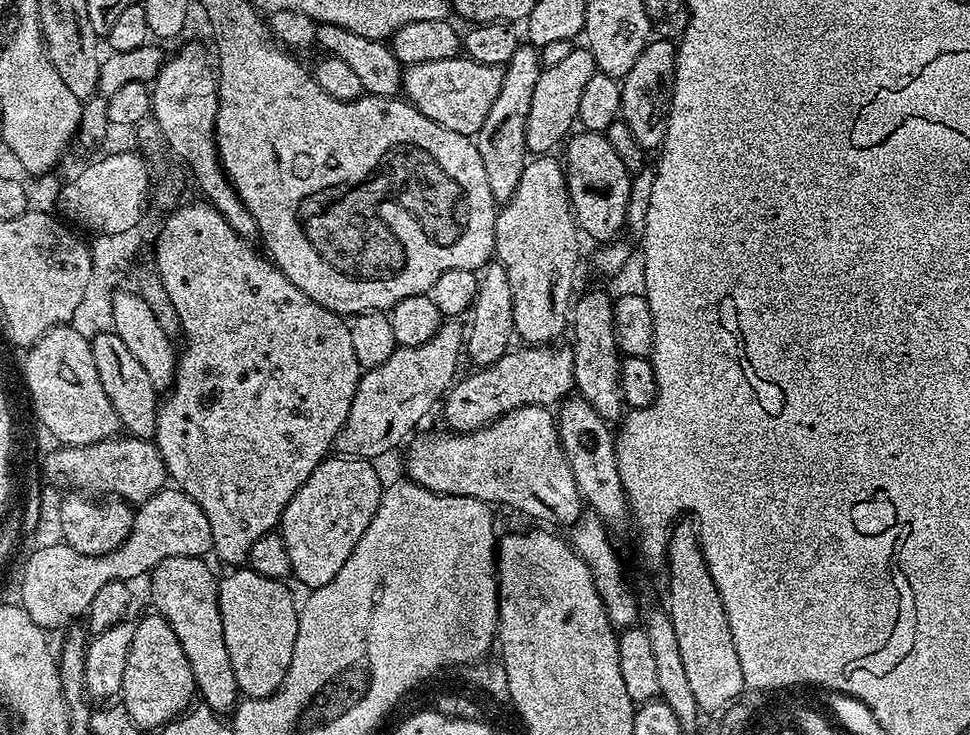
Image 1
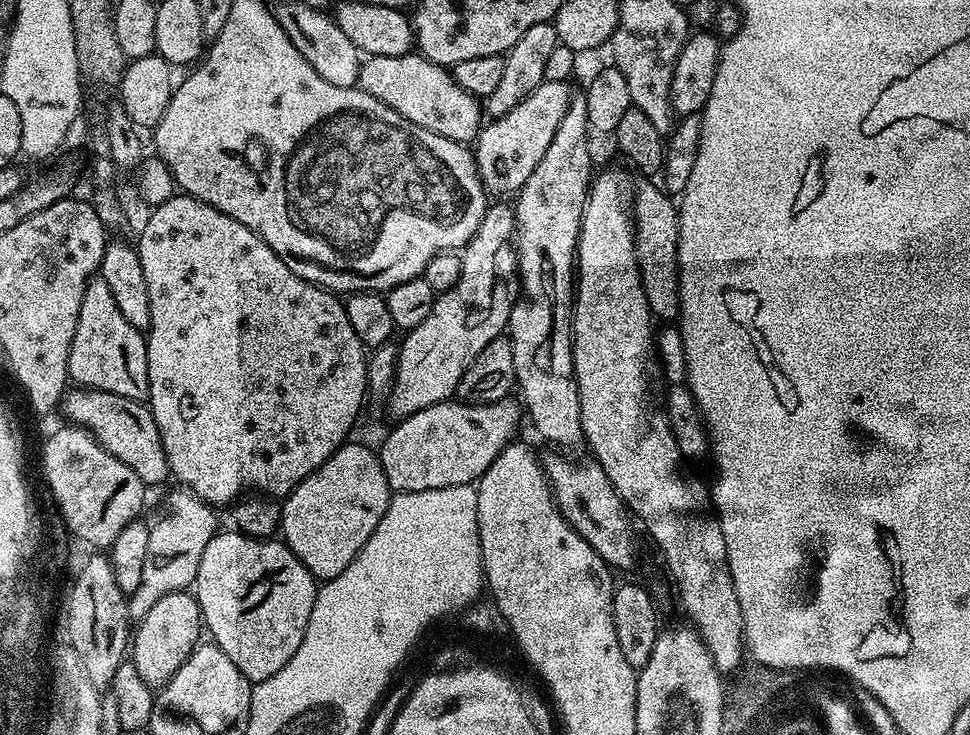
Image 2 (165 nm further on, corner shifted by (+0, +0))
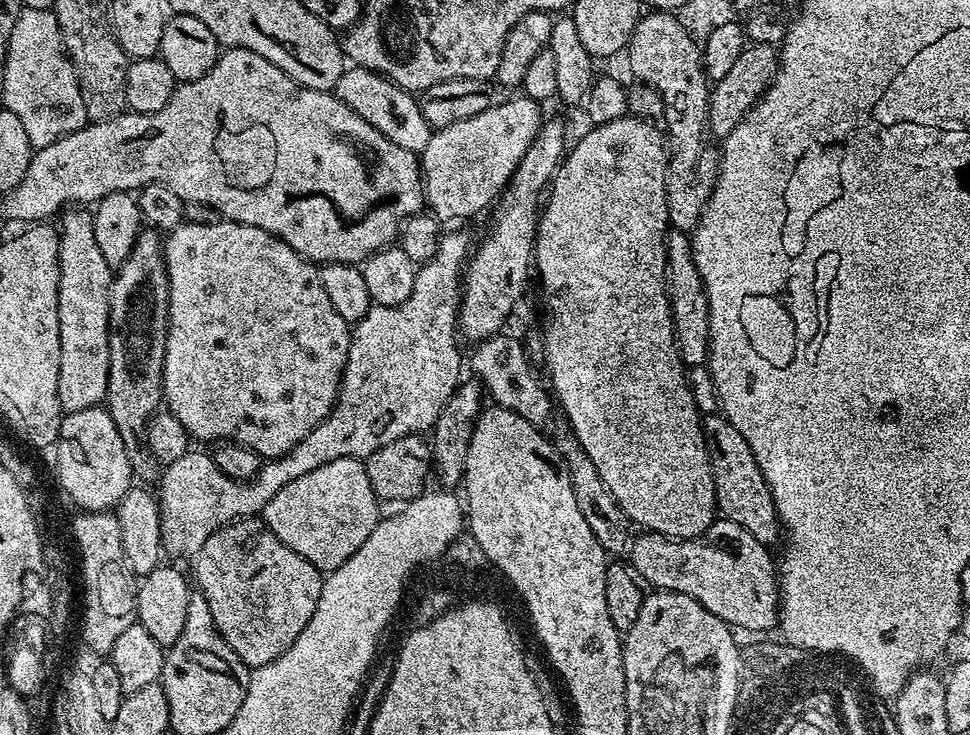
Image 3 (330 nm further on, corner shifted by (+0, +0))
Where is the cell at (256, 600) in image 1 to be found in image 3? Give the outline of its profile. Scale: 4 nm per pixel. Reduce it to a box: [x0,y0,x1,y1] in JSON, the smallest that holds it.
[194,518,324,669]

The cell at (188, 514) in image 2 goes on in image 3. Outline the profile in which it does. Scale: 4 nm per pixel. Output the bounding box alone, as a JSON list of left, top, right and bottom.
[158,231,474,558]

